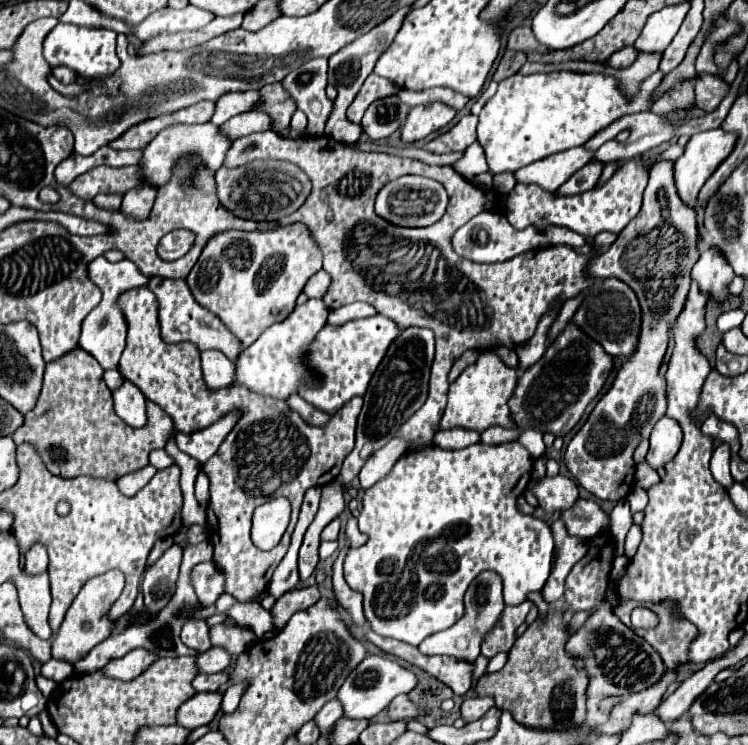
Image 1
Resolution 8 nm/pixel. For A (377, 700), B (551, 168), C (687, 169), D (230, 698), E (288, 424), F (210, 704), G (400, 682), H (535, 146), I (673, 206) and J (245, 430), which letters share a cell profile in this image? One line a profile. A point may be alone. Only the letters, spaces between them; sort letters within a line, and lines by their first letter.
A G
B
C
D
E J
F
H
I

